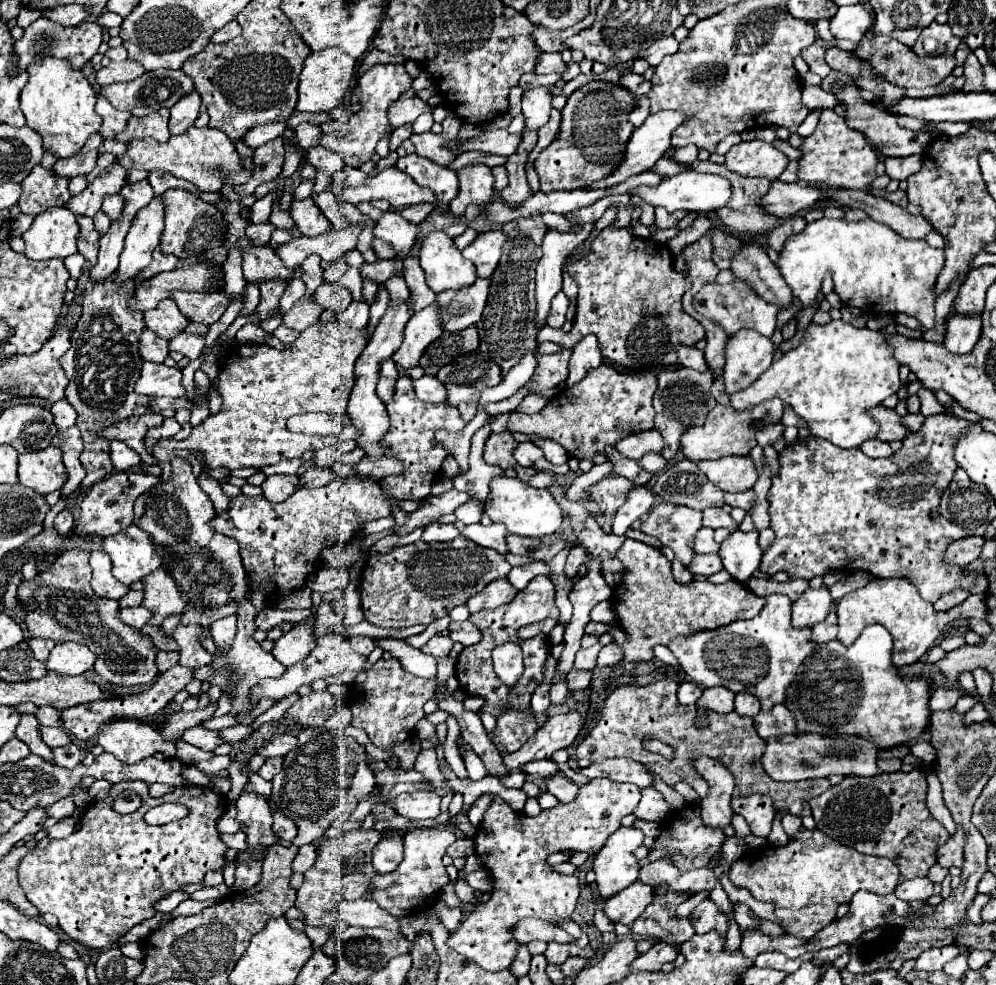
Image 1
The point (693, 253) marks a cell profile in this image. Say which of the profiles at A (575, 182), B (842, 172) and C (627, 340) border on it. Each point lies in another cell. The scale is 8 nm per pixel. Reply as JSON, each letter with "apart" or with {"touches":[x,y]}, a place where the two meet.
{"A":"apart","B":"apart","C":{"touches":[683,296]}}

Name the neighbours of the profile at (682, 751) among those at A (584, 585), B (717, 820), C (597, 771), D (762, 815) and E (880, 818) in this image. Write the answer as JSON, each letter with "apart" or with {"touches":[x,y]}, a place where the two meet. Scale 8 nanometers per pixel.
{"A":"apart","B":{"touches":[704,779]},"C":{"touches":[623,757]},"D":{"touches":[759,793]},"E":{"touches":[814,797]}}

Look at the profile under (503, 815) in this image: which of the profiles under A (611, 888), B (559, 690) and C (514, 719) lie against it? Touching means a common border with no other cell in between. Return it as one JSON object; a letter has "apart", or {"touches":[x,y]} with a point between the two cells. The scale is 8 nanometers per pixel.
{"A":{"touches":[607,839]},"B":"apart","C":"apart"}

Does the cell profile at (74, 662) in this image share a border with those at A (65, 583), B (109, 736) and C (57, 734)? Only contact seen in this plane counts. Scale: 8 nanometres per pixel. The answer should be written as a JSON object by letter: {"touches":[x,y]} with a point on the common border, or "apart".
{"A":{"touches":[80,643]},"B":"apart","C":"apart"}

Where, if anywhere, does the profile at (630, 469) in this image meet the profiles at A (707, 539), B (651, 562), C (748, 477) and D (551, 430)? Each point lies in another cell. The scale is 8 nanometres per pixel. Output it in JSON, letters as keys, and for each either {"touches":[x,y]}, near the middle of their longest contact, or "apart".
{"A":"apart","B":"apart","C":"apart","D":{"touches":[604,451]}}

